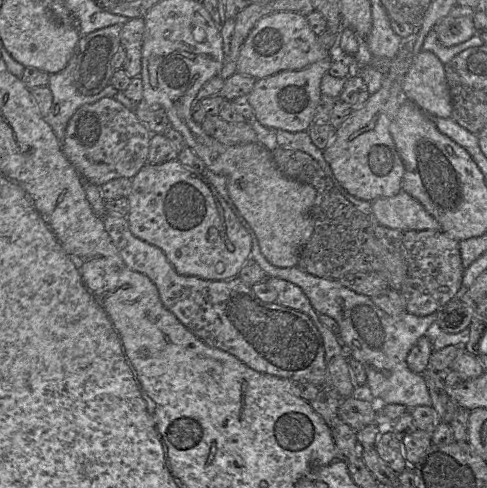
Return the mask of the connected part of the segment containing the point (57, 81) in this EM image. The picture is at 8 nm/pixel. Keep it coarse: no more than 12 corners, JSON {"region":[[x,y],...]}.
{"region":[[75,50],[67,65],[50,74],[53,102],[45,118],[62,141],[67,124],[84,104],[114,97],[108,84],[96,95],[76,88]]}

